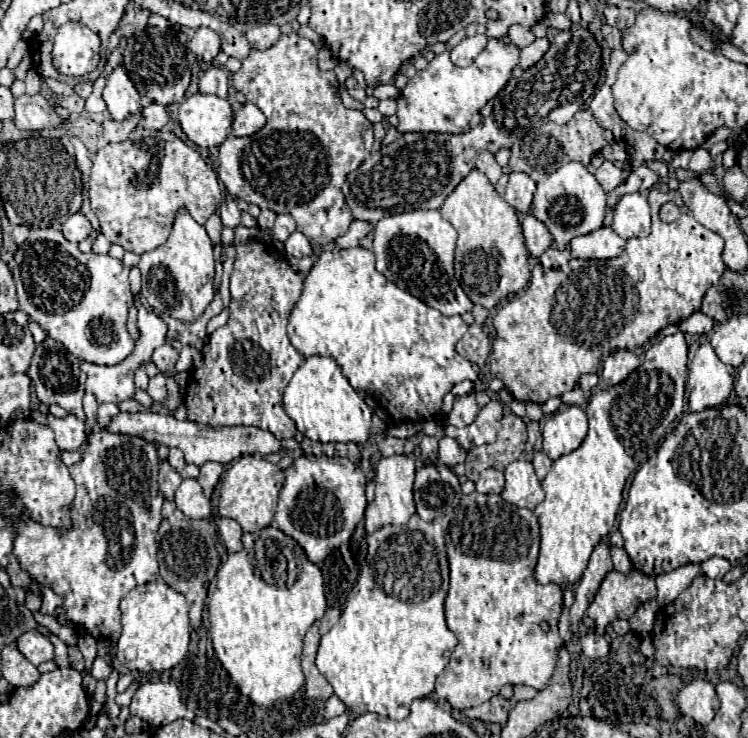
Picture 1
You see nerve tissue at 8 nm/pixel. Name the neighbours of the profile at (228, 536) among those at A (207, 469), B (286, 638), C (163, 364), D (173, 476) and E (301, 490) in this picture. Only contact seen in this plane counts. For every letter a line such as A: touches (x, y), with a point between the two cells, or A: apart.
A: apart
B: touches (241, 544)
C: apart
D: apart
E: apart

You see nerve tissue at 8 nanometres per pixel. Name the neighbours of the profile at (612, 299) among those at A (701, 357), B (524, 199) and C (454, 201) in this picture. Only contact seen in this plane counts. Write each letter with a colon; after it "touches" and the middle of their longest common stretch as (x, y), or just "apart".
A: apart
B: apart
C: touches (516, 292)

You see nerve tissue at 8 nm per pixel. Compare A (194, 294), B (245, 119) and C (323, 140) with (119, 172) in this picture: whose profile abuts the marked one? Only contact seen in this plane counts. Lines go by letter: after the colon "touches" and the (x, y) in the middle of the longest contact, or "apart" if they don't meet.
A: touches (171, 227)
B: apart
C: touches (218, 179)

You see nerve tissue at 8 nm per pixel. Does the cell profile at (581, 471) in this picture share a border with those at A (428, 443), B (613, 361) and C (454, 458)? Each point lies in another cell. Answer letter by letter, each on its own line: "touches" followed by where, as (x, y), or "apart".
A: apart
B: touches (627, 375)
C: apart

